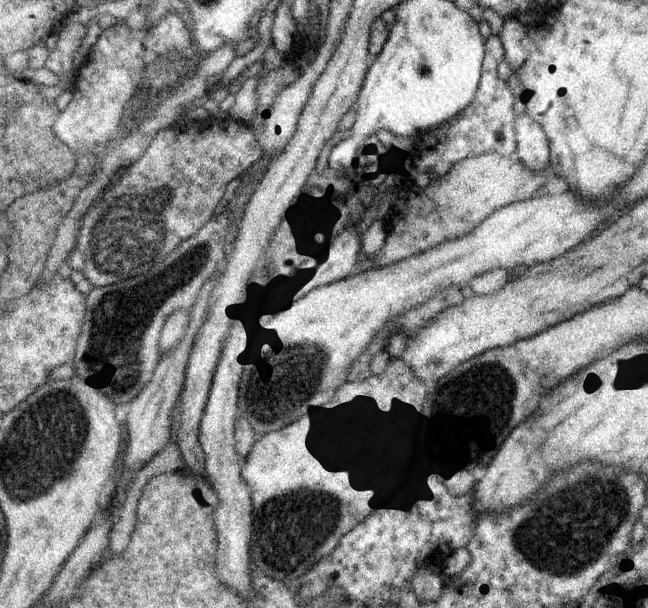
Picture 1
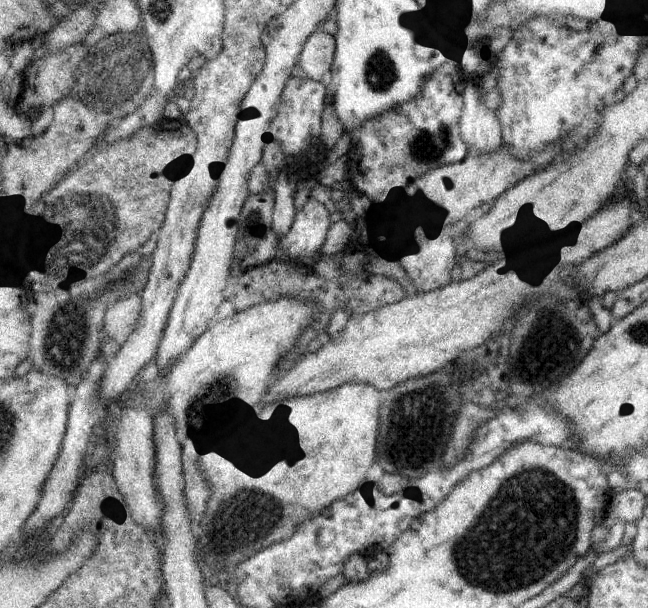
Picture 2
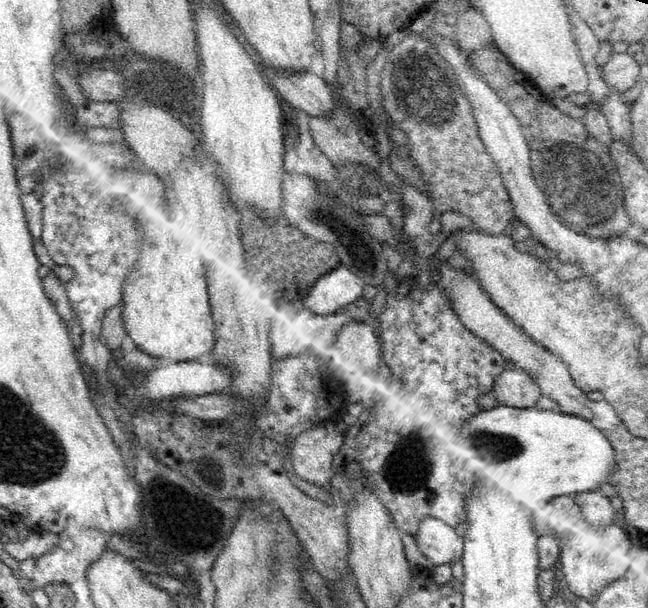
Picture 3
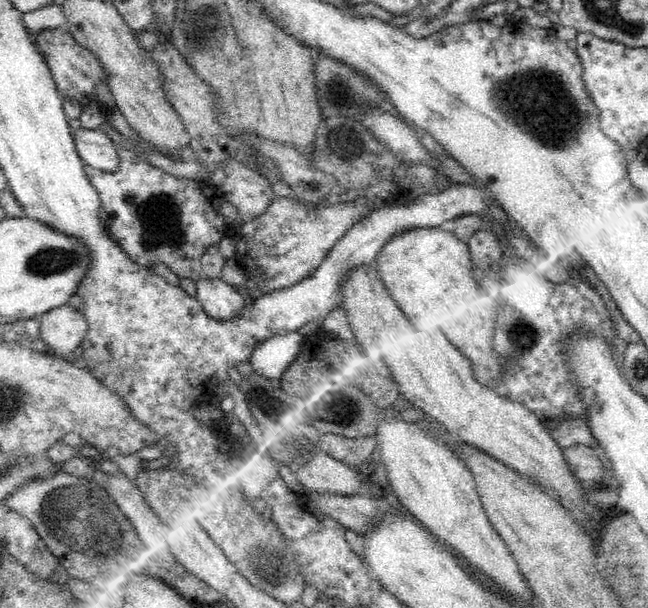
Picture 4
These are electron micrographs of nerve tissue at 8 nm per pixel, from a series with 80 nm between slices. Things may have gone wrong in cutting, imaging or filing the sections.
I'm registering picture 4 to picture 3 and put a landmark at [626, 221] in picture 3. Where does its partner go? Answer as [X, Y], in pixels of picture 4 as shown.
[27, 504]

